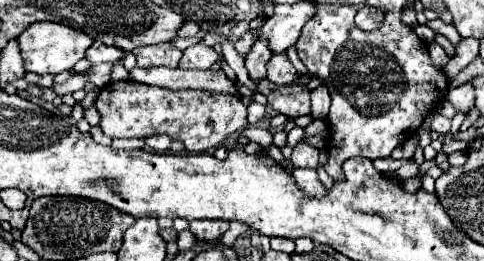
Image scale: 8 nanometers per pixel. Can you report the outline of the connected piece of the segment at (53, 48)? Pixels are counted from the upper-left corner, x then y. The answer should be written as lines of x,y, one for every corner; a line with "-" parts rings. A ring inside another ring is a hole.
34,23
18,37
26,71
34,71
38,75
44,75
44,73
58,75
62,71
70,71
84,57
92,41
94,39
88,37
86,33
76,31
74,27
68,27
62,23

